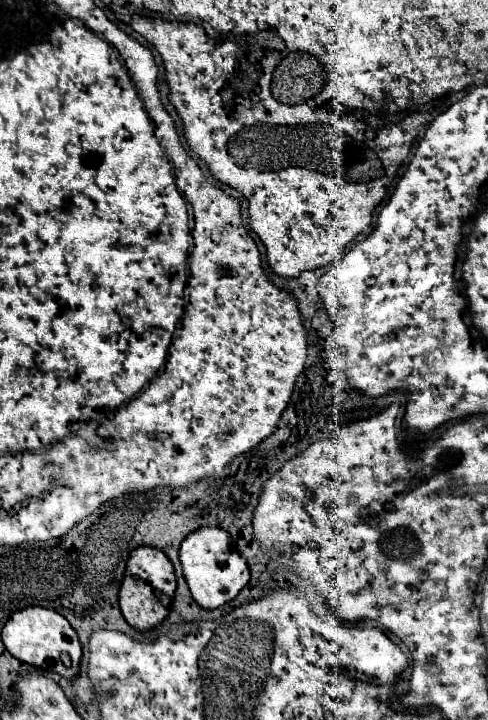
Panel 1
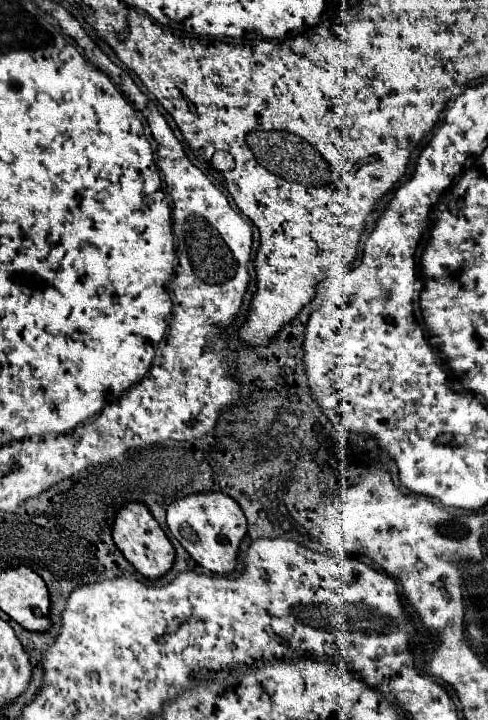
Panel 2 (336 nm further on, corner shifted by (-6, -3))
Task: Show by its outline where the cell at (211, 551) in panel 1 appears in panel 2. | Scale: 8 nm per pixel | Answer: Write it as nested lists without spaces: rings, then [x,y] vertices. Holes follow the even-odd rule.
[[[192,494],[190,498],[180,498],[178,502],[172,502],[166,512],[166,522],[176,536],[176,540],[186,548],[186,552],[208,572],[212,574],[230,574],[236,570],[236,560],[238,560],[238,548],[242,538],[246,536],[246,518],[236,506],[232,498],[226,498],[226,494]]]

